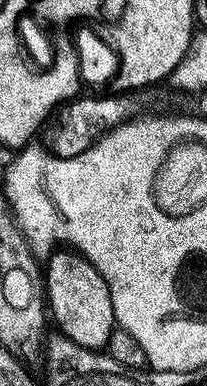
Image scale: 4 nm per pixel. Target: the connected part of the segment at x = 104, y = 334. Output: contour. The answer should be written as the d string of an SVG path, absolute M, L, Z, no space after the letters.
M57 251L48 258L44 270L47 305L51 317L57 320L60 336L71 339L79 347L101 351L109 344L118 328L115 307L111 303L111 291L99 275L99 271L86 257L76 251Z

